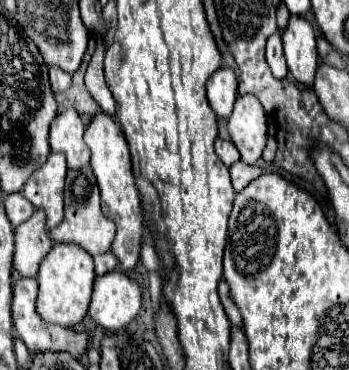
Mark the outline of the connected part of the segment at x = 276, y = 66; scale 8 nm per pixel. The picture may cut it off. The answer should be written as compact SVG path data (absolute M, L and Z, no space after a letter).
M275 32L267 42L267 64L275 78L283 80L287 76L287 62L283 56L283 42L281 42L279 32Z

